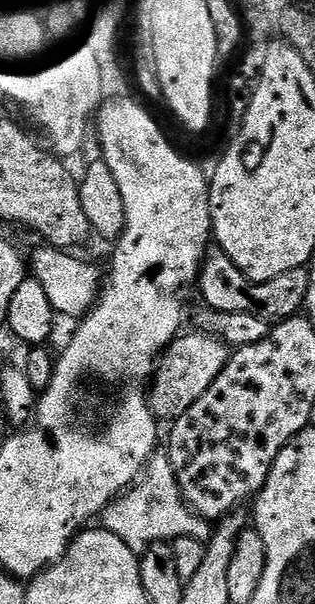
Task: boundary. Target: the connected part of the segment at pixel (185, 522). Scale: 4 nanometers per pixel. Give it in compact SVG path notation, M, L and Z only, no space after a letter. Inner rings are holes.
M166 452L151 454L140 478L130 489L119 494L101 514L102 528L108 529L129 551L142 554L154 541L175 542L182 537L206 543L211 537L212 522L197 517L183 501L183 493L175 481L175 472Z

